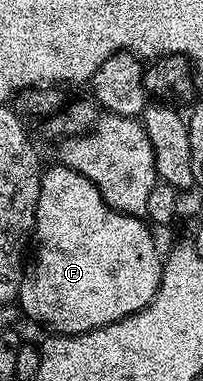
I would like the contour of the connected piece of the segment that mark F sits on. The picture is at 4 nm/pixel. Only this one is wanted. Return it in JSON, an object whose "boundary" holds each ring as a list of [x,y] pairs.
{"boundary":[[[56,164],[48,170],[46,167],[39,176],[33,231],[35,259],[32,262],[30,259],[23,271],[18,309],[22,313],[24,310],[37,325],[44,326],[52,335],[84,334],[141,312],[141,308],[148,306],[153,296],[157,296],[163,275],[163,258],[155,247],[150,229],[152,227],[143,218],[134,218],[106,206],[93,182],[71,166]]]}

